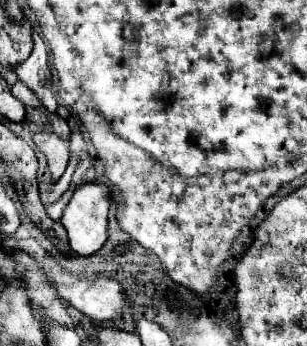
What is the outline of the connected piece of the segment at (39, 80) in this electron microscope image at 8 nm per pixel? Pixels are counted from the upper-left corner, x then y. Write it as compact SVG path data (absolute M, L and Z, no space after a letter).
M33 34L33 50L31 56L17 66L19 80L39 98L39 102L49 110L57 110L57 100L53 96L53 84L51 84L51 68L49 68L49 52L45 42L39 34Z

